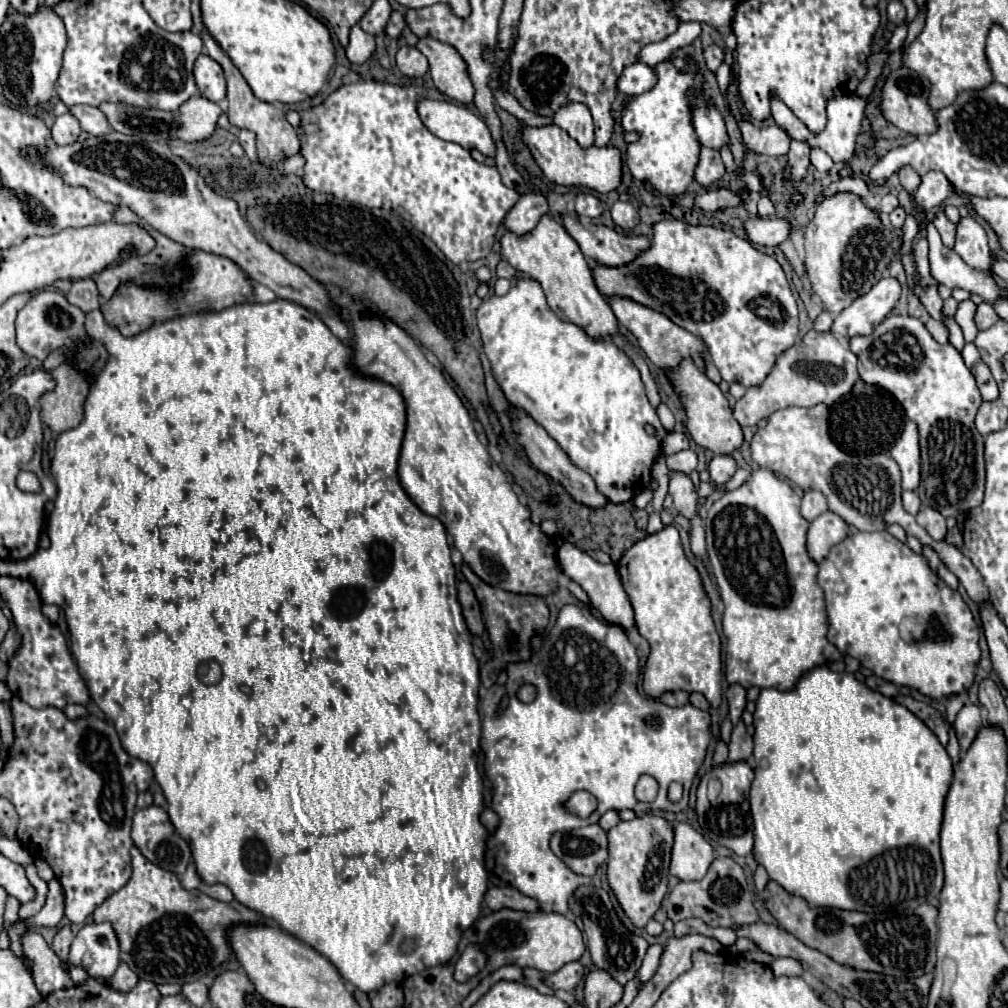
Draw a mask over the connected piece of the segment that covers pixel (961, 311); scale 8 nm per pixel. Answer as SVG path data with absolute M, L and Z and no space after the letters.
M962 300L962 302L958 302L958 310L954 316L954 320L958 322L958 326L964 332L966 342L974 342L974 338L978 334L978 328L974 324L974 310L976 310L976 304L972 300Z

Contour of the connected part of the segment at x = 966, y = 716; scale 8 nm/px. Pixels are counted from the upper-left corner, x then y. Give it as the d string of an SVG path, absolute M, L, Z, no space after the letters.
M966 704L966 706L958 712L956 722L954 722L954 728L956 728L958 742L960 742L960 748L962 748L962 750L968 750L968 748L970 748L970 744L974 742L980 726L984 726L980 706Z

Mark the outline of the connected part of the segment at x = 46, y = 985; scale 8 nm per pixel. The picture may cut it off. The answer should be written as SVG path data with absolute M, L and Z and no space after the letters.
M38 932L22 934L20 942L22 942L22 952L32 966L30 970L32 970L36 988L42 996L74 984L70 974L66 974L60 968L60 958L52 952L52 948L44 942L44 938Z

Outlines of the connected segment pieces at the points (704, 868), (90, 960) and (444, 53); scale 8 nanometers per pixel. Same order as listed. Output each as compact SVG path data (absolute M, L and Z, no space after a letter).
M676 822L670 874L680 880L700 880L706 876L712 860L712 846L690 824Z
M108 922L86 924L76 934L68 960L74 966L82 966L92 978L110 980L120 964L120 946L112 926Z
M420 38L416 48L428 58L432 82L442 94L462 104L470 104L474 100L474 86L468 78L468 66L456 48L434 38Z

